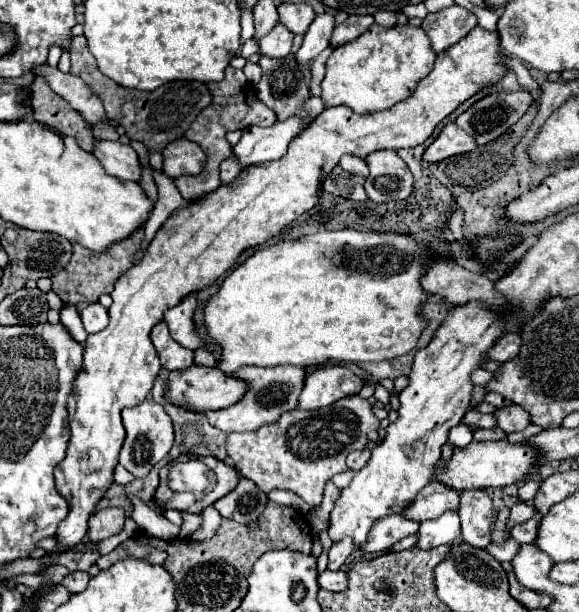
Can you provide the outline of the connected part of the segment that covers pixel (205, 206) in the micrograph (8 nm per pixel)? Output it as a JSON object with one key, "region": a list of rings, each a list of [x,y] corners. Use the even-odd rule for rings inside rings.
{"region":[[[475,27],[457,45],[437,55],[431,73],[423,77],[417,83],[413,95],[409,95],[399,105],[393,105],[391,109],[385,109],[385,111],[363,113],[363,115],[353,113],[345,105],[327,107],[307,129],[303,129],[289,143],[289,149],[281,159],[243,169],[231,185],[221,185],[217,191],[209,193],[207,197],[201,197],[189,207],[175,211],[163,223],[155,239],[149,243],[143,259],[137,261],[127,273],[123,273],[117,279],[115,289],[111,293],[113,305],[109,307],[109,317],[111,317],[109,325],[103,331],[89,335],[85,343],[83,367],[75,379],[75,393],[69,397],[69,405],[67,405],[69,425],[71,425],[69,449],[67,449],[67,457],[55,469],[57,491],[71,505],[67,519],[61,521],[57,529],[59,551],[65,551],[81,543],[81,539],[87,533],[87,521],[93,515],[95,505],[99,503],[99,499],[105,495],[105,491],[113,483],[113,469],[117,465],[119,449],[125,439],[125,429],[121,423],[121,409],[141,403],[149,395],[153,381],[161,369],[161,365],[155,363],[155,347],[149,339],[149,333],[153,325],[163,319],[163,313],[175,307],[187,293],[203,289],[205,285],[211,285],[215,279],[219,279],[237,261],[239,253],[243,253],[247,247],[265,243],[267,239],[275,237],[285,225],[295,221],[301,213],[309,211],[319,201],[319,189],[321,189],[325,175],[339,163],[339,159],[345,153],[367,157],[369,153],[379,151],[379,149],[397,151],[403,147],[421,145],[449,113],[453,113],[463,101],[467,101],[471,95],[475,95],[481,89],[481,83],[495,83],[505,75],[505,71],[507,69],[501,65],[499,35],[489,33],[481,27]]]}

